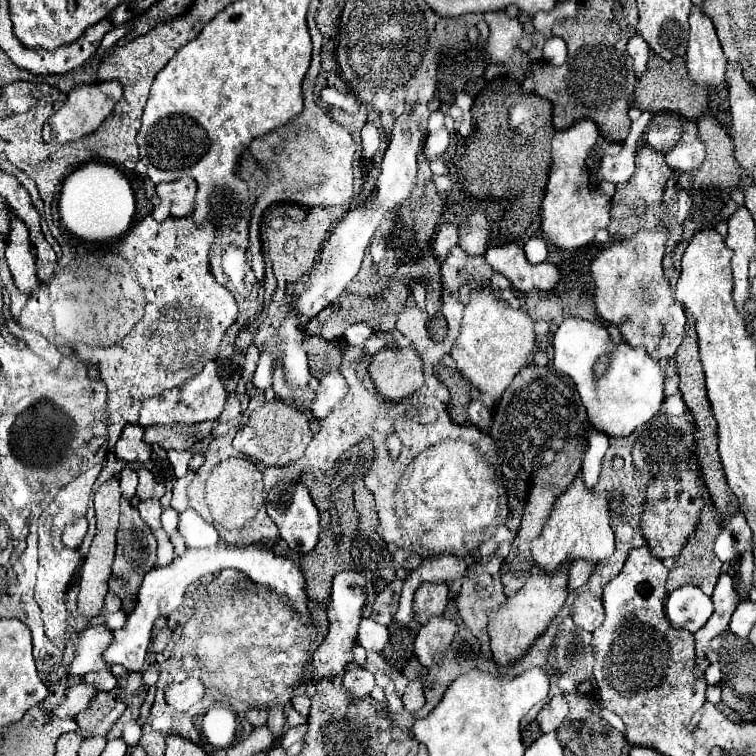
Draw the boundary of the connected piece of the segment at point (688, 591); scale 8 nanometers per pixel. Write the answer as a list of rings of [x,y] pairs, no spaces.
[[[683,585],[669,593],[665,613],[675,627],[695,633],[711,617],[713,603],[711,597],[707,597],[699,587]]]

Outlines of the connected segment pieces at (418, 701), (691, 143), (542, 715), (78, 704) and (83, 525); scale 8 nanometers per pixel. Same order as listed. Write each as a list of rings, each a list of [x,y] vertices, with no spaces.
[[[419,679],[411,681],[405,689],[405,695],[403,695],[403,705],[407,711],[419,711],[425,703],[425,695],[423,695],[423,683]]]
[[[685,129],[679,143],[665,155],[673,171],[693,171],[705,159],[705,145],[699,141],[695,129]]]
[[[563,695],[551,697],[551,701],[549,701],[549,703],[539,711],[539,715],[537,715],[537,721],[539,721],[543,733],[557,731],[557,727],[563,723],[567,711],[569,711],[569,707],[567,707]]]
[[[81,683],[81,685],[73,687],[71,691],[73,691],[73,695],[71,697],[67,695],[67,699],[63,701],[63,705],[67,703],[67,711],[69,711],[69,703],[71,703],[71,717],[75,717],[79,711],[83,711],[85,707],[89,707],[89,703],[95,697],[97,689],[95,687],[89,687],[87,683]]]
[[[79,517],[71,523],[65,525],[65,531],[63,531],[63,543],[69,547],[69,549],[77,549],[83,541],[83,537],[87,535],[87,519],[85,517]]]

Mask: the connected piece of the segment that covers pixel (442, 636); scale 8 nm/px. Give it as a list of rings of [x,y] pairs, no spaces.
[[[445,617],[429,619],[415,637],[415,655],[423,667],[431,667],[441,661],[443,653],[451,645],[457,633],[457,623]]]

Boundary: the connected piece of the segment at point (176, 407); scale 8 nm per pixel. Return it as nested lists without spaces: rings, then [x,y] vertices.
[[[207,361],[203,371],[197,373],[195,377],[187,379],[181,387],[173,387],[169,391],[163,391],[161,395],[147,399],[141,407],[141,417],[139,425],[149,427],[149,425],[175,425],[175,423],[185,423],[185,425],[195,425],[201,421],[213,421],[219,417],[223,405],[225,405],[227,391],[217,375],[217,363]]]

